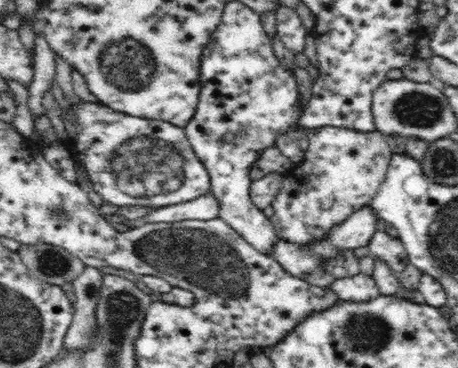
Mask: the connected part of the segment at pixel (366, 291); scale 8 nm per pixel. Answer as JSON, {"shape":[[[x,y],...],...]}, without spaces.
{"shape":[[[362,272],[351,277],[336,279],[326,287],[334,291],[340,300],[346,302],[368,302],[381,295],[372,276]]]}

